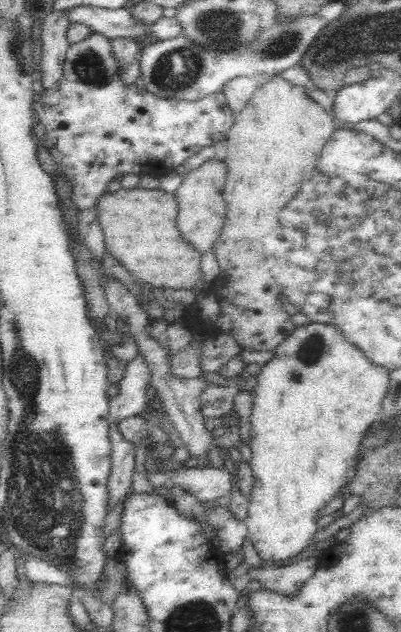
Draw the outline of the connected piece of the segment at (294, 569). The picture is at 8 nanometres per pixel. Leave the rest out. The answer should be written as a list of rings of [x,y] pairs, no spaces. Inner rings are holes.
[[[309,557],[301,562],[296,561],[287,566],[271,568],[268,566],[252,567],[247,575],[251,580],[261,584],[270,592],[282,596],[298,596],[306,580],[310,580],[318,570],[316,557]]]

